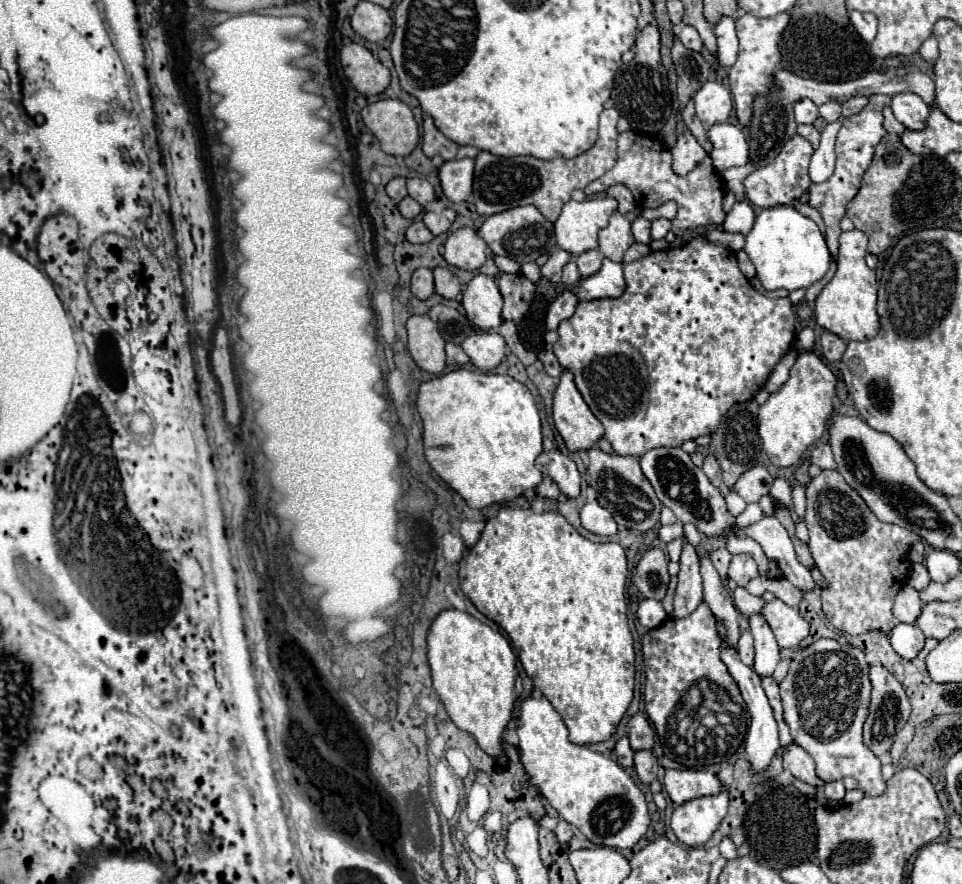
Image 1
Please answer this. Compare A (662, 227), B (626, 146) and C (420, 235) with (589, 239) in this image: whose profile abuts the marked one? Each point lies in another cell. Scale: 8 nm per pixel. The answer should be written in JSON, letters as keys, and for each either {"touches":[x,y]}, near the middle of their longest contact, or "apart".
{"A":"apart","B":{"touches":[595,195]},"C":"apart"}

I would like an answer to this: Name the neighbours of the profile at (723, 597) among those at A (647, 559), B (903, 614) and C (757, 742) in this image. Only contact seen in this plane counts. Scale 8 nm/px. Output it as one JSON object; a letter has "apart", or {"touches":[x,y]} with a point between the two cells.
{"A":"apart","B":"apart","C":{"touches":[724,636]}}

